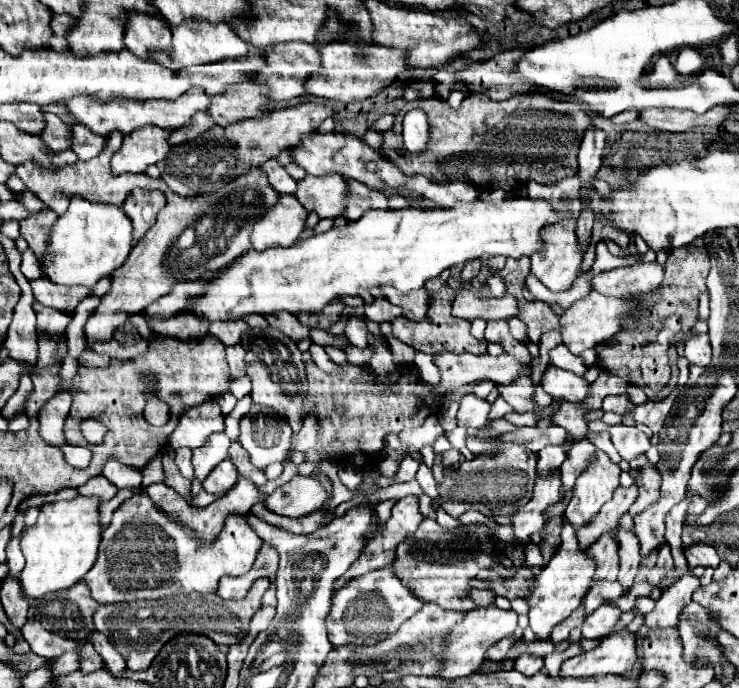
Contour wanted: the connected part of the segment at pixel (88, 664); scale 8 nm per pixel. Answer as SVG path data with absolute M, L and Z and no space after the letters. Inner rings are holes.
M85 644L81 648L81 672L95 672L105 666L103 658L93 650L91 644Z

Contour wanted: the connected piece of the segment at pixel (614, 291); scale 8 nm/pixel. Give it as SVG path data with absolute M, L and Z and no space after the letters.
M651 262L651 264L633 264L625 268L615 268L609 272L601 272L593 276L591 286L593 290L605 296L633 296L633 294L647 294L659 288L665 276L665 266Z

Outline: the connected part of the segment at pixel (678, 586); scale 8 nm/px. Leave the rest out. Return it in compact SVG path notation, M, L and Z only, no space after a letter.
M685 574L673 586L665 588L661 598L655 604L655 610L645 616L645 624L649 628L669 628L677 626L677 616L691 602L691 594L699 586L699 578L693 574Z

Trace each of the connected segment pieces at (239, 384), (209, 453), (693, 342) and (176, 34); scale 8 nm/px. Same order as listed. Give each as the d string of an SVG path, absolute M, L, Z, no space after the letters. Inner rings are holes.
M245 375L239 379L231 381L229 392L232 393L237 400L245 397L251 392L251 380Z
M217 432L217 434L209 436L209 442L205 446L193 450L193 468L195 468L197 480L205 480L207 474L229 456L227 454L229 444L231 444L231 440L227 438L227 434Z
M707 333L699 334L685 342L685 358L690 365L708 366L711 363L711 345Z
M185 20L181 26L173 28L173 52L167 58L165 52L157 52L155 60L171 70L179 70L185 66L193 64L213 64L221 62L227 58L241 58L247 56L249 46L245 40L241 40L225 22L219 24L209 24L209 22L199 22L199 20Z

